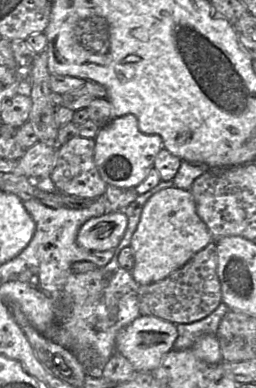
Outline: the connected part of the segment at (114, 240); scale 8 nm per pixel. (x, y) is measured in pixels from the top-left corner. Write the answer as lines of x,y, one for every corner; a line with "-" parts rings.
109,212
86,221
78,232
77,242
81,247
94,251
116,249
127,226
128,217
124,212

